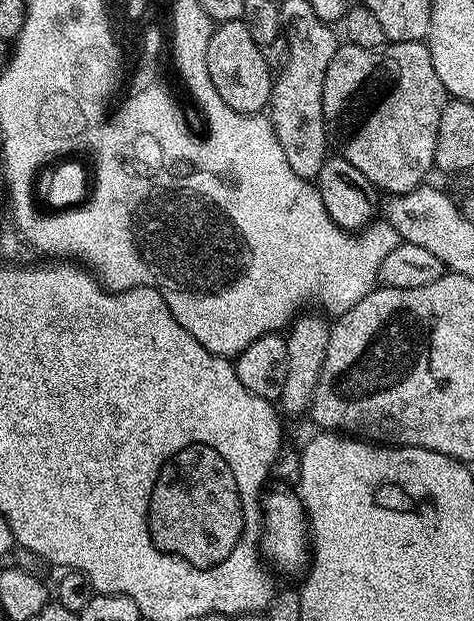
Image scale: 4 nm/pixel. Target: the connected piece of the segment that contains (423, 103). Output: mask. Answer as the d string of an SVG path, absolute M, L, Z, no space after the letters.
M388 42L377 49L361 49L352 43L339 45L333 61L329 61L329 69L325 69L323 116L330 142L341 158L361 169L380 192L404 195L420 186L433 171L437 125L441 125L441 109L448 102L447 90L441 85L441 77L437 77L437 69L433 69L433 57L426 42Z

